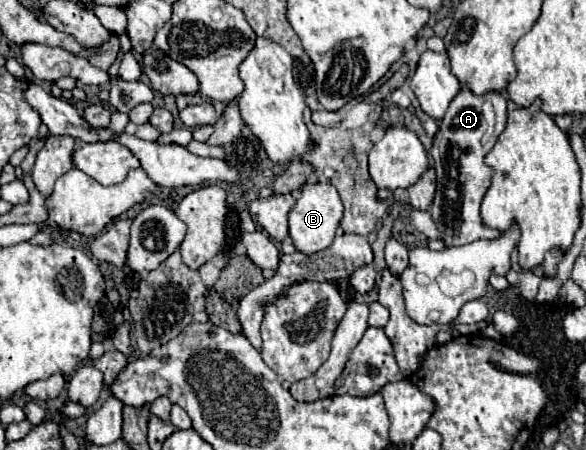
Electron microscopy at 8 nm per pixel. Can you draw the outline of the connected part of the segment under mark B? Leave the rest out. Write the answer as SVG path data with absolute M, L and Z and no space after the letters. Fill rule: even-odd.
M319 181L303 183L301 197L289 211L289 237L293 239L295 249L305 255L311 255L329 247L333 243L341 217L343 217L343 203L337 189L331 183L319 183Z

